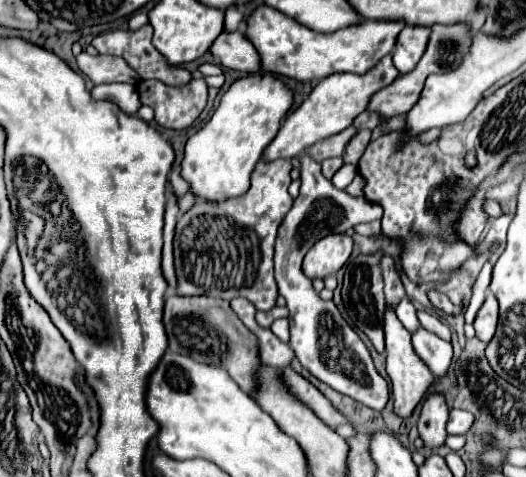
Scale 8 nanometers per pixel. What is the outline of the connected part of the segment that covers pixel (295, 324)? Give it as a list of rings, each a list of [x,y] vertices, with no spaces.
[[[300,155],[300,195],[296,197],[292,209],[284,217],[278,239],[276,239],[276,283],[280,295],[286,299],[290,309],[290,347],[302,367],[306,367],[316,379],[330,385],[342,395],[348,395],[370,409],[382,411],[388,403],[388,383],[374,369],[372,357],[358,337],[358,333],[344,321],[334,301],[324,301],[314,291],[312,281],[302,273],[302,259],[308,249],[322,237],[330,233],[346,233],[358,223],[368,223],[382,217],[382,209],[364,197],[350,197],[338,191],[320,171],[320,163]]]

